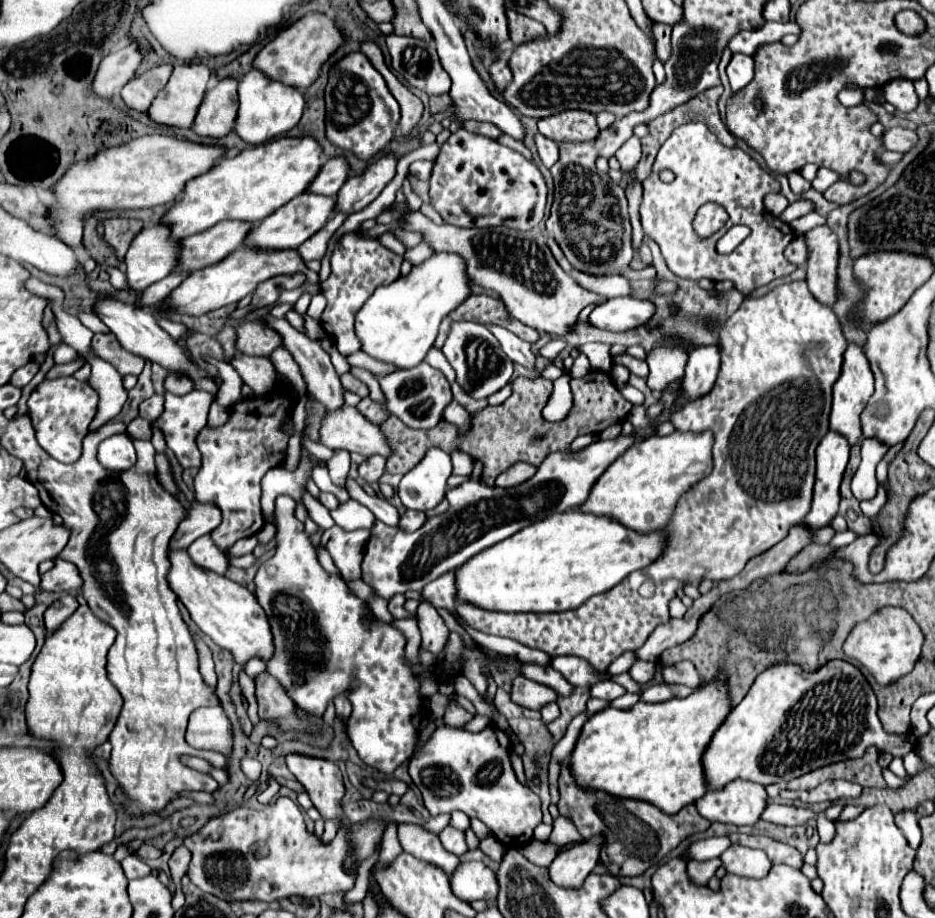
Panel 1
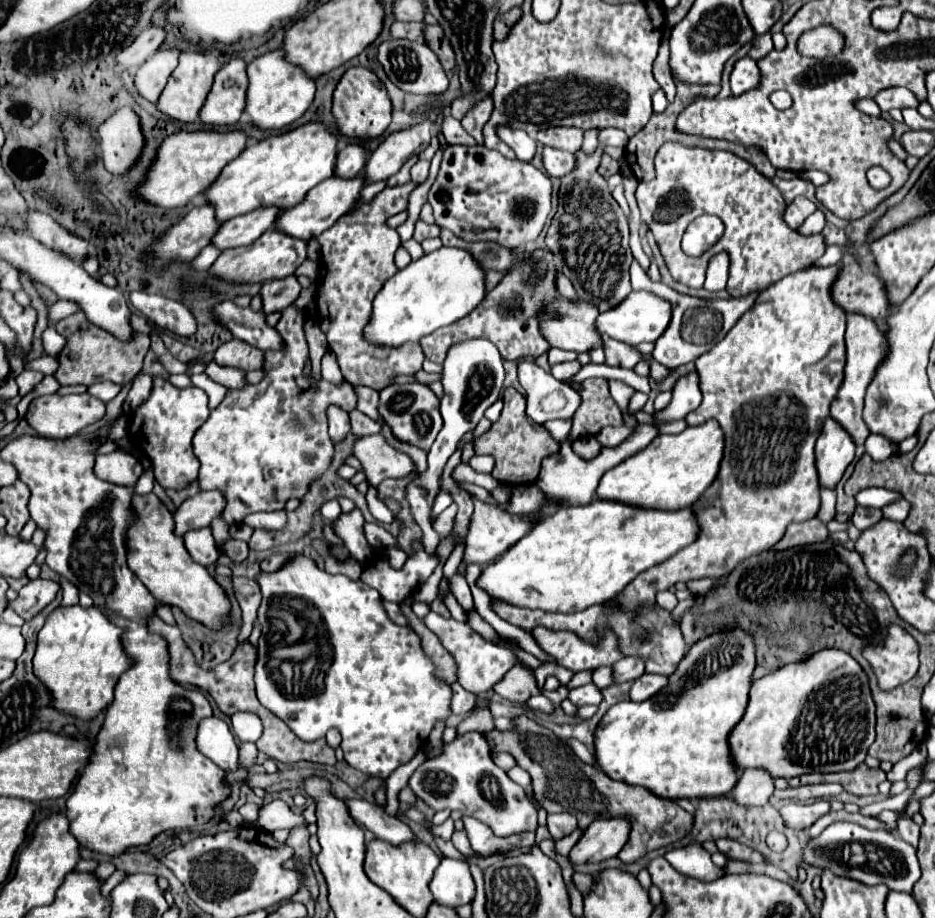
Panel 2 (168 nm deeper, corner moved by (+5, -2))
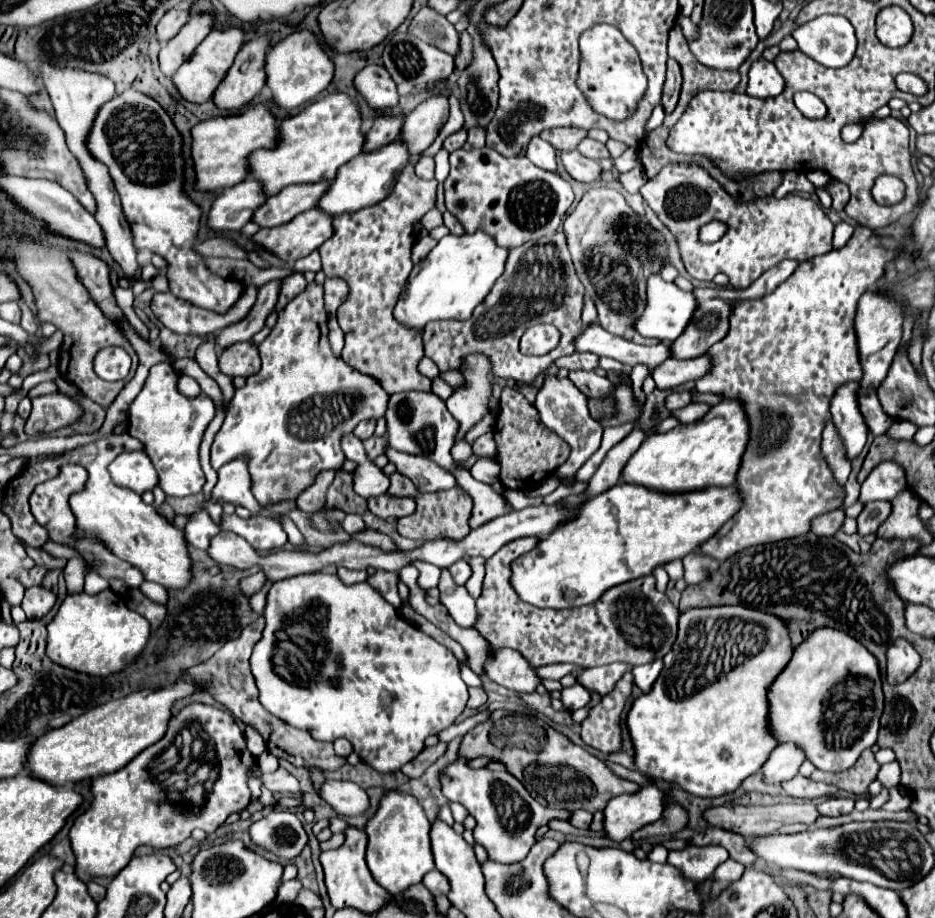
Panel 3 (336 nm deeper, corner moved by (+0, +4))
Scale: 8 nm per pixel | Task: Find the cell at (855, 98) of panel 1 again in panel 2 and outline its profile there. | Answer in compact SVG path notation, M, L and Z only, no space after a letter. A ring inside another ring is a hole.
M866 98L866 100L858 100L858 102L856 102L856 108L858 108L860 112L864 112L864 114L880 116L880 108L878 108L878 104L876 104L874 100L870 100L870 98Z

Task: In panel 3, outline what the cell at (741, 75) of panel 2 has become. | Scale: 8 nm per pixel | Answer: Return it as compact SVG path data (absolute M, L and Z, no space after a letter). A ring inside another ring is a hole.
M759 58L753 62L749 70L749 82L747 82L747 94L755 98L769 98L783 92L783 76L777 72L775 64Z

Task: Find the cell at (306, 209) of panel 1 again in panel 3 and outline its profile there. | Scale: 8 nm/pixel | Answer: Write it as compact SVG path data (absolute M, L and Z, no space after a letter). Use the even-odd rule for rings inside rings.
M395 140L387 144L385 148L379 148L371 154L359 154L351 162L347 162L343 168L339 168L335 180L327 188L327 192L319 198L317 208L321 212L327 212L329 216L339 216L339 214L349 214L357 212L359 208L367 208L371 204L377 204L391 192L391 184L395 184L395 176L403 170L403 166L409 162L407 148L403 146L401 140Z

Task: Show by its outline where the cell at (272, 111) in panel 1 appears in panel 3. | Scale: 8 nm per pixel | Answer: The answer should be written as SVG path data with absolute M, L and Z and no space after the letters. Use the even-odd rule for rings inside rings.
M295 32L289 34L285 40L275 44L267 56L265 56L265 74L267 74L267 86L273 94L273 100L277 106L293 110L301 104L311 102L317 94L321 94L331 78L333 78L333 64L327 56L325 44L315 38L311 32Z

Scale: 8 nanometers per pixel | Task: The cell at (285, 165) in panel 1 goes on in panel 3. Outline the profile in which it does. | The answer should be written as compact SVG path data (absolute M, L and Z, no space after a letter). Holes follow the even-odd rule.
M329 94L309 104L303 112L279 124L279 140L273 148L259 148L249 154L249 178L261 182L265 196L275 196L291 184L315 184L335 178L339 166L361 154L361 114L359 106L345 94Z

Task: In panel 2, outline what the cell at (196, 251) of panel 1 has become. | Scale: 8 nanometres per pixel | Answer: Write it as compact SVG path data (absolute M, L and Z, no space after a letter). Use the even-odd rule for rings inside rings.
M264 206L256 208L248 214L236 216L222 224L218 234L214 236L212 244L216 244L220 250L236 248L236 246L248 246L256 238L260 238L266 230L270 230L276 224L276 218L280 216L278 206Z

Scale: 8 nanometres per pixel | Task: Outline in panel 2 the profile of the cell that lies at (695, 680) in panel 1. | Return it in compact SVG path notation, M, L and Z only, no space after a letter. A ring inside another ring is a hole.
M492 602L490 606L502 620L522 628L524 632L532 634L534 626L544 626L548 630L566 630L570 628L570 632L576 632L578 638L582 638L584 642L590 642L594 646L600 644L604 630L612 630L616 634L616 642L618 642L618 650L622 650L624 656L634 656L634 658L642 658L646 672L654 672L654 674L664 674L670 676L678 662L682 660L682 656L686 654L686 642L682 638L680 626L674 622L672 612L660 608L658 604L652 606L638 606L636 610L624 610L618 608L618 604L602 604L602 606L592 606L586 608L582 612L574 612L574 614L550 614L550 612L542 612L542 610L518 610L518 606L510 606L508 602Z

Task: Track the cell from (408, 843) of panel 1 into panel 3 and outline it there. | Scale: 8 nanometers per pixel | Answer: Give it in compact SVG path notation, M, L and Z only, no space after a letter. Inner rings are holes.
M325 780L321 788L321 798L341 816L359 816L367 812L369 798L367 792L357 786L355 782L343 782L343 780Z

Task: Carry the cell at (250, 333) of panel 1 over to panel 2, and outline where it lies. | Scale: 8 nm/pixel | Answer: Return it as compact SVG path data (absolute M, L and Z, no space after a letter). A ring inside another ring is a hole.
M230 340L230 342L222 344L214 354L214 362L218 362L220 366L238 368L244 372L262 368L262 358L264 358L262 350L252 348L240 340Z

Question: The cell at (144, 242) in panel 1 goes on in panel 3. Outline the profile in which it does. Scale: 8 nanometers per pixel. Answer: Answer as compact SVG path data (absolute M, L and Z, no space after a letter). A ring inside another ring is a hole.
M251 178L225 188L211 204L207 228L213 232L241 230L251 220L251 212L255 212L263 200L265 196L261 192L261 184Z

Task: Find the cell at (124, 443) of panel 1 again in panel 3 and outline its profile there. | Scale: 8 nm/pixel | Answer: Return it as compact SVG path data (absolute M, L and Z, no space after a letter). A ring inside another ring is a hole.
M143 450L123 452L109 464L109 474L121 488L129 488L137 494L153 490L157 484L157 472Z

